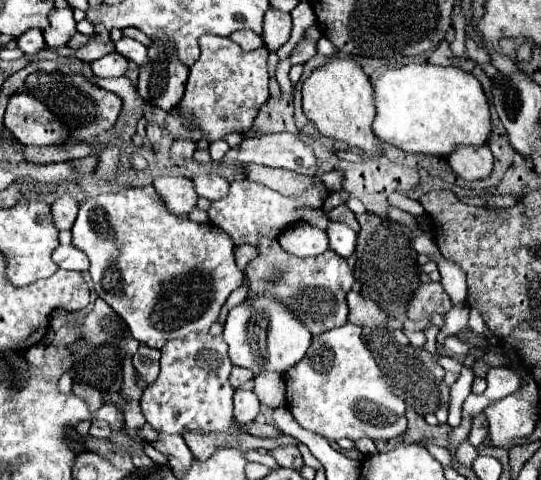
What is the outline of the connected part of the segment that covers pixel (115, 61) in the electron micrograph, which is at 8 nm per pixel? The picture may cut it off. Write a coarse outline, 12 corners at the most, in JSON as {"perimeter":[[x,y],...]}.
{"perimeter":[[118,52],[94,60],[100,78],[118,78],[128,70],[128,60]]}

